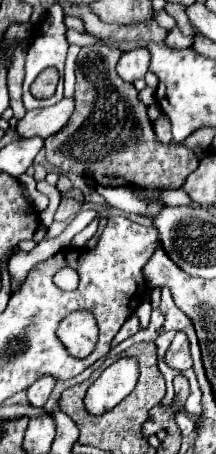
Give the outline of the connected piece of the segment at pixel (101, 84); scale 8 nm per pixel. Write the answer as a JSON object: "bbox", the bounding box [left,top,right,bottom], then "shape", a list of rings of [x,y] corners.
{"bbox":[44,44,198,190],"shape":[[[102,44],[80,50],[76,58],[76,108],[72,120],[56,136],[44,140],[46,160],[62,172],[92,174],[86,178],[102,186],[126,186],[122,182],[104,184],[104,180],[128,180],[130,186],[150,190],[182,188],[186,176],[198,166],[198,158],[192,150],[180,150],[176,142],[162,144],[156,140],[146,106],[138,100],[138,90],[116,74],[118,56],[118,50]]]}

